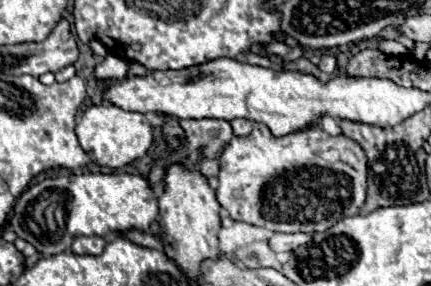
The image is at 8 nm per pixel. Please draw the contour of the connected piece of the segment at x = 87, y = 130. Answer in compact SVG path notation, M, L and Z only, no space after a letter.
M111 102L103 104L93 104L85 110L81 116L81 122L75 128L75 134L79 138L81 148L93 158L99 166L109 166L109 168L121 168L125 164L131 164L133 160L145 156L153 142L153 132L147 122L147 118L139 112L127 112Z

